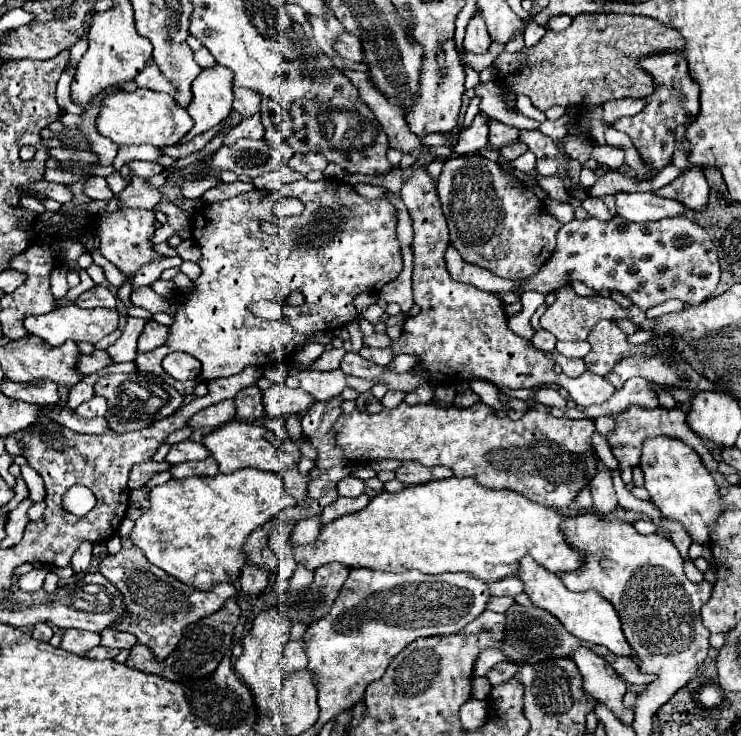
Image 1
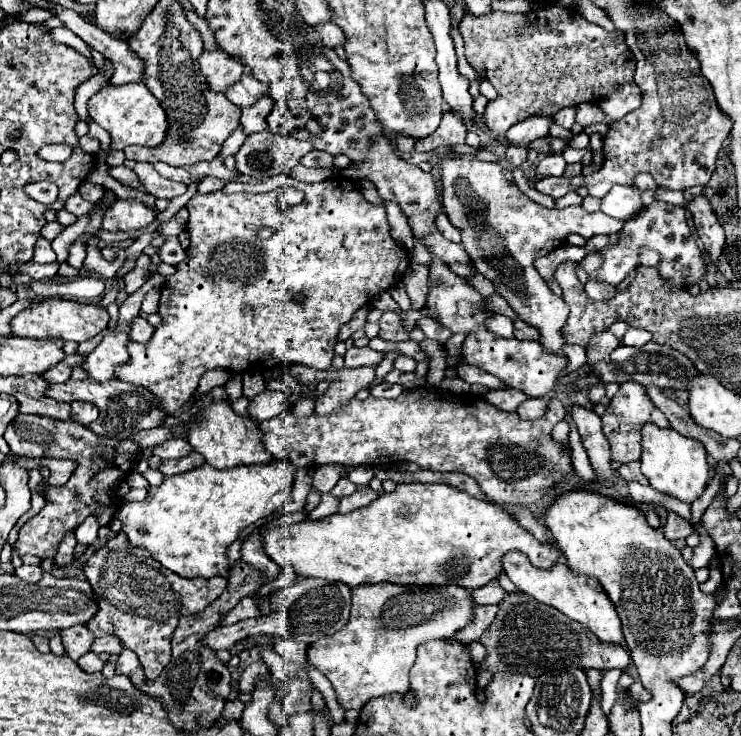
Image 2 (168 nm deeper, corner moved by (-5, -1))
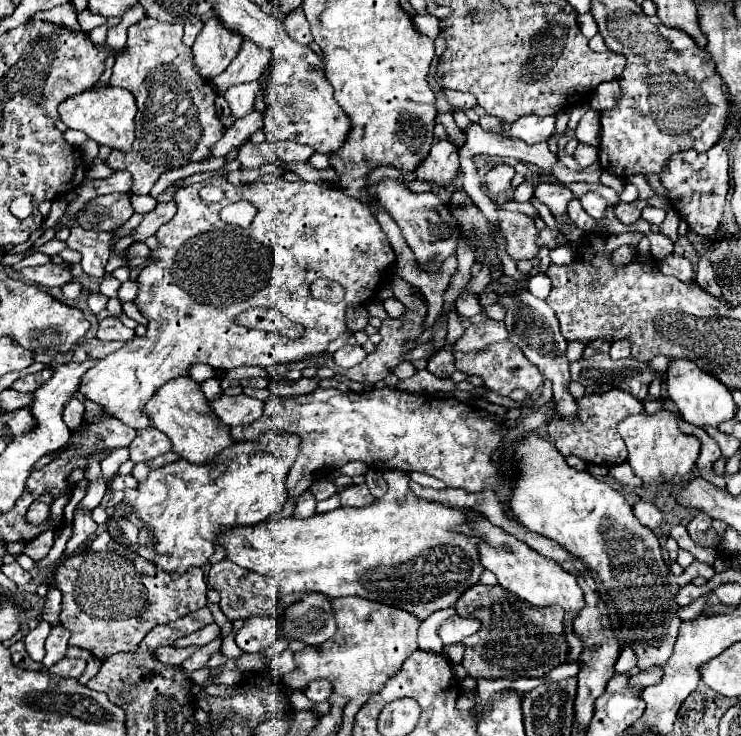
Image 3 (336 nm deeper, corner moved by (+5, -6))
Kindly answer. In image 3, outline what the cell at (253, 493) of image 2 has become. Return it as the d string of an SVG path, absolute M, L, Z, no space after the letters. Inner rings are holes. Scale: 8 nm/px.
M269 431L255 443L235 443L217 455L217 459L209 465L193 465L181 459L177 463L155 469L143 483L139 483L139 489L125 489L125 499L119 505L107 509L107 531L117 543L129 547L163 571L181 575L191 567L203 567L213 555L215 539L223 527L233 529L261 523L263 519L277 513L289 499L285 481L291 465L295 463L297 445L299 439L295 435Z

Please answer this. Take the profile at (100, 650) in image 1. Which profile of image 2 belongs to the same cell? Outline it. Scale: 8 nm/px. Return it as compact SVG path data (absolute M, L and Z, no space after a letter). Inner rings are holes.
M87 652L77 660L77 666L85 672L99 672L103 668L103 664L107 662L107 654L95 654L95 652Z

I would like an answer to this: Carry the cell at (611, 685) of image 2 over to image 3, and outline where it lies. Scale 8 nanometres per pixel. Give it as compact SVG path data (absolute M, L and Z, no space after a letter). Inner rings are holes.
M623 649L617 663L615 663L615 673L629 671L629 669L633 669L633 665L635 665L635 653L631 649Z

